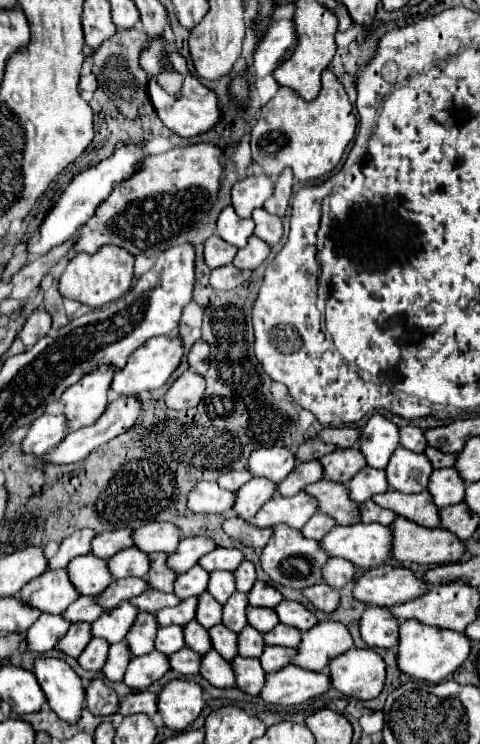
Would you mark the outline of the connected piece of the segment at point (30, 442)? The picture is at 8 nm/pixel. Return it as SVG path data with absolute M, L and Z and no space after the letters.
M41 415L37 421L31 423L25 439L21 441L21 451L27 455L45 455L65 437L65 417L59 415Z

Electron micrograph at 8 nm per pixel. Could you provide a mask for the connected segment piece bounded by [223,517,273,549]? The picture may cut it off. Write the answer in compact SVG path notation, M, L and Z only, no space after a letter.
M229 517L229 519L225 519L223 531L229 537L233 537L233 539L237 539L243 545L249 545L253 549L265 547L267 541L269 541L269 537L271 537L271 533L273 533L271 527L269 529L261 529L261 527L251 525L249 521L243 521L241 517Z

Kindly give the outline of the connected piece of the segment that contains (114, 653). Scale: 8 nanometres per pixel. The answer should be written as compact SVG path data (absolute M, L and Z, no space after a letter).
M115 643L109 647L109 657L107 657L107 663L103 667L103 673L109 681L121 681L125 671L127 671L127 665L129 665L129 659L131 659L131 651L127 647L127 643Z

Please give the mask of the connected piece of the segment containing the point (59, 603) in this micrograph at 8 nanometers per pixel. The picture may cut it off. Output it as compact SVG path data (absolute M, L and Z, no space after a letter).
M47 569L21 591L21 599L43 613L63 613L81 593L69 579L67 569Z

